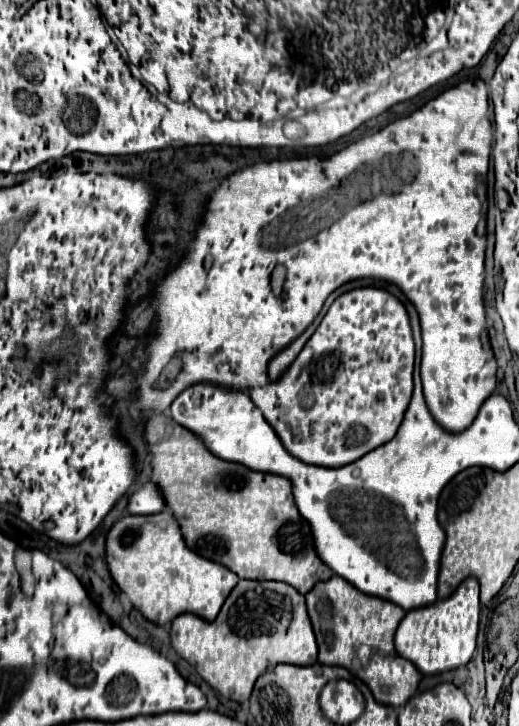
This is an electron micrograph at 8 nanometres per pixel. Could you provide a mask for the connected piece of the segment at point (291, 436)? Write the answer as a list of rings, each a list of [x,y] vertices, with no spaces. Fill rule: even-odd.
[[[357,288],[341,294],[331,304],[309,342],[279,380],[267,382],[263,388],[249,388],[247,392],[287,452],[307,464],[339,468],[359,460],[395,436],[413,392],[413,362],[415,344],[405,306],[385,290]],[[359,426],[369,434],[357,434]]]

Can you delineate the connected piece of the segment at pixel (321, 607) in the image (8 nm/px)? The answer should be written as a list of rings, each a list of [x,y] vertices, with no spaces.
[[[333,576],[327,582],[319,582],[307,594],[307,610],[309,610],[313,630],[315,630],[315,638],[317,638],[317,646],[319,646],[319,662],[321,664],[347,668],[351,674],[361,678],[371,688],[371,692],[373,692],[373,696],[379,704],[397,708],[397,706],[403,706],[413,696],[413,692],[419,686],[421,672],[409,660],[401,658],[393,648],[393,634],[399,626],[399,620],[405,616],[405,610],[401,606],[397,606],[389,600],[377,598],[377,596],[363,594],[353,584],[349,584],[345,578]]]

